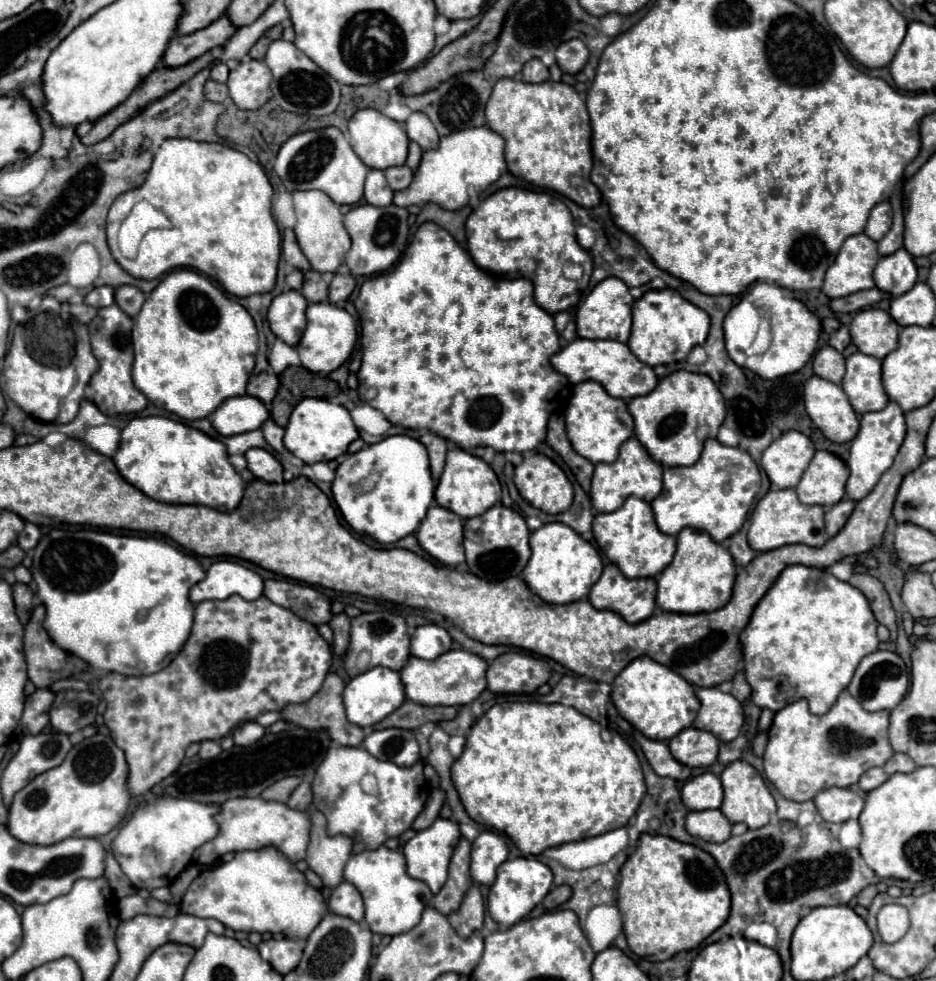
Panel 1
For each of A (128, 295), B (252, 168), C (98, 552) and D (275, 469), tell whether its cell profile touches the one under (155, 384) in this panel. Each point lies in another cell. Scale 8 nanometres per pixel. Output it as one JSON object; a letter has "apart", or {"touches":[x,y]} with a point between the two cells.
{"A":{"touches":[141,308]},"B":{"touches":[200,273]},"C":"apart","D":"apart"}

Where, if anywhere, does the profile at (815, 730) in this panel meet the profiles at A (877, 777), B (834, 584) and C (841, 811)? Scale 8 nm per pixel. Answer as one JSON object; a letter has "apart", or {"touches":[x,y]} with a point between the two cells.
{"A":{"touches":[868,770]},"B":{"touches":[808,705]},"C":{"touches":[826,788]}}

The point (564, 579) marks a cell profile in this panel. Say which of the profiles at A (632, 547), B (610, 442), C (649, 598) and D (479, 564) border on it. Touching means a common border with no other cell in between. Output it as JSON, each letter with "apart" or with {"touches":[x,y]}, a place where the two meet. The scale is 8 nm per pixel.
{"A":{"touches":[597,547]},"B":"apart","C":{"touches":[596,582]},"D":{"touches":[530,554]}}

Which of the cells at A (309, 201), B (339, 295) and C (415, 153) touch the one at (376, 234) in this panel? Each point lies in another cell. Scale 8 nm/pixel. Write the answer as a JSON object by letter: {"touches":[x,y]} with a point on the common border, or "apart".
{"A":{"touches":[349,238]},"B":{"touches":[352,275]},"C":"apart"}

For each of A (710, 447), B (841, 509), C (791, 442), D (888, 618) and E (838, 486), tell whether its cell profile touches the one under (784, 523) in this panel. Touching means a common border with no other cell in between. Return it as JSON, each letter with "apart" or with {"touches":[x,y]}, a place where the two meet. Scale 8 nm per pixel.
{"A":{"touches":[752,507]},"B":{"touches":[824,524]},"C":{"touches":[782,488]},"D":"apart","E":{"touches":[804,502]}}

